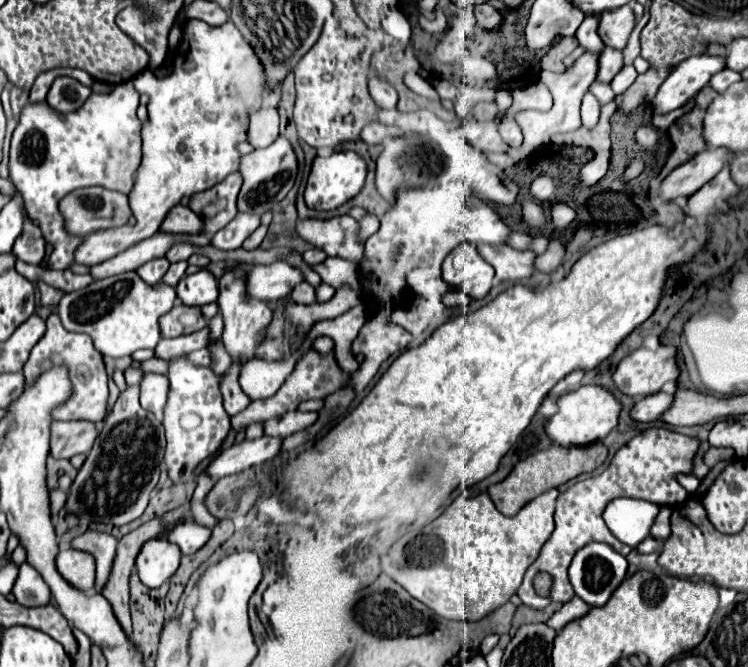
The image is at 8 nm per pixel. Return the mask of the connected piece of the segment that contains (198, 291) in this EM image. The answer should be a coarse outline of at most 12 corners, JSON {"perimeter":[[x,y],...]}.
{"perimeter":[[202,269],[184,275],[176,295],[200,307],[218,299],[218,283]]}

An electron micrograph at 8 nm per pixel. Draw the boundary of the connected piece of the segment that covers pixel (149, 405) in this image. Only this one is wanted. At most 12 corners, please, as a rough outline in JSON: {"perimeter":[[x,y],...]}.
{"perimeter":[[144,373],[140,405],[162,415],[168,395],[166,375]]}

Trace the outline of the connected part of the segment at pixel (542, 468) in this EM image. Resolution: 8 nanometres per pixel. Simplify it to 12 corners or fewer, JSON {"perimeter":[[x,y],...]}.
{"perimeter":[[600,441],[550,445],[488,487],[516,515],[540,493],[590,473],[608,457]]}

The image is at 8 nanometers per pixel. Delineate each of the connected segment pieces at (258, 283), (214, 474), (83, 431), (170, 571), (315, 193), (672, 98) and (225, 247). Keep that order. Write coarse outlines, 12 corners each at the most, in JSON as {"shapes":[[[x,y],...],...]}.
{"shapes":[[[284,261],[252,265],[246,293],[260,301],[290,295],[302,273]],[[262,435],[224,449],[208,467],[214,481],[280,453],[282,439]],[[52,421],[52,455],[88,453],[100,433],[92,421]],[[148,539],[134,569],[156,589],[176,573],[180,549]],[[354,151],[318,155],[308,207],[330,211],[354,197],[366,161]],[[718,55],[682,61],[660,85],[652,107],[684,107],[726,67]],[[238,213],[222,227],[212,245],[230,251],[260,225],[258,215]]]}

